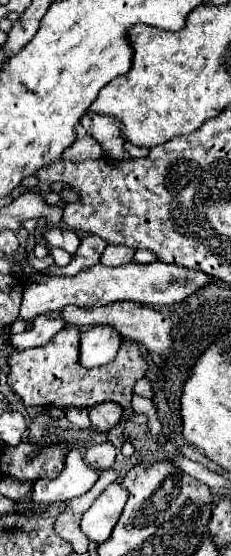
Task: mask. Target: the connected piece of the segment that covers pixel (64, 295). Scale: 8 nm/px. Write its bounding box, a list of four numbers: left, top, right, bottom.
[17,261,211,321]

